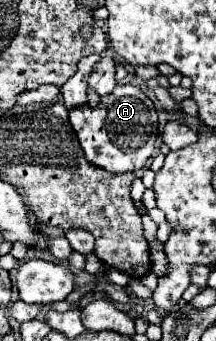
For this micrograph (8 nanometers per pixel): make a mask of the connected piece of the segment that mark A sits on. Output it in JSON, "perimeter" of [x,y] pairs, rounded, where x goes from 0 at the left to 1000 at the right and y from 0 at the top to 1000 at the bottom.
{"perimeter":[[[542,249],[505,279],[477,279],[449,314],[384,308],[384,320],[319,320],[329,372],[403,455],[403,472],[514,507],[653,501],[718,437],[727,326],[708,296],[616,249]]]}

